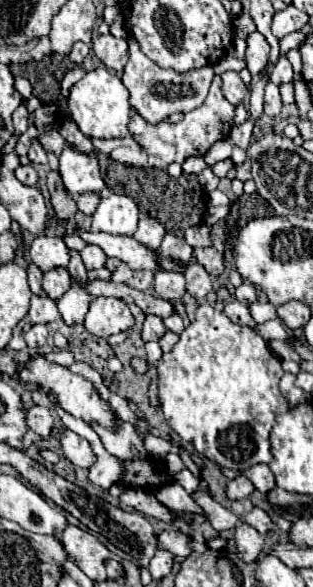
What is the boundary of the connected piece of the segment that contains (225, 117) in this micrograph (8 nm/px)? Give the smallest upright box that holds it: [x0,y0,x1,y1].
[129,75,235,169]

